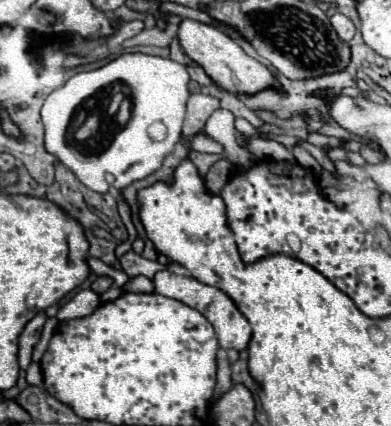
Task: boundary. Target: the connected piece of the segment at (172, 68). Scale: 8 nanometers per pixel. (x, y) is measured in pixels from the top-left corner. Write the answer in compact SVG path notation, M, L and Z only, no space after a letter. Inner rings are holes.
M126 52L110 60L102 68L78 72L64 86L50 92L42 106L42 122L46 128L46 150L52 152L62 164L66 164L84 186L94 192L108 192L110 186L118 190L126 188L134 180L142 180L162 166L162 160L172 152L182 134L182 120L186 112L186 100L190 76L186 68L170 58L150 56L142 52ZM122 100L130 100L130 118L116 122L114 116L120 110ZM92 116L98 116L98 128L88 138L78 138L78 130Z

